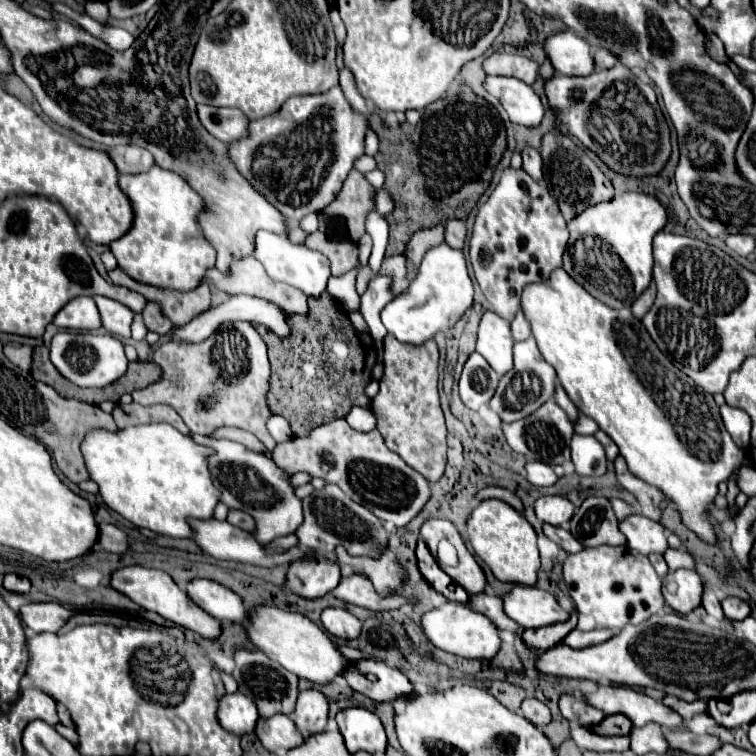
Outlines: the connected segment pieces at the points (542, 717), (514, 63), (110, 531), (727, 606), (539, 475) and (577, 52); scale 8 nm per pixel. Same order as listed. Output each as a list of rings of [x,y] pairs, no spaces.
[[[526,697],[526,699],[522,701],[520,709],[522,709],[522,715],[524,715],[530,723],[534,723],[536,727],[544,727],[544,725],[550,723],[550,709],[548,709],[542,701],[538,701],[538,699],[534,699],[534,697]]]
[[[492,53],[484,61],[484,71],[488,75],[506,75],[516,77],[528,85],[534,85],[538,77],[538,63],[522,57],[522,55],[506,55],[506,53]]]
[[[98,523],[98,545],[110,553],[124,553],[128,549],[128,537],[114,525]]]
[[[726,597],[724,601],[722,601],[722,609],[724,609],[724,613],[726,613],[726,617],[728,619],[746,619],[748,615],[750,615],[750,605],[746,603],[746,601],[742,601],[742,599],[738,599],[738,597]]]
[[[528,463],[526,465],[526,477],[536,487],[550,487],[558,481],[556,473],[546,463]]]
[[[562,31],[548,37],[544,49],[554,69],[562,75],[584,77],[588,73],[594,73],[594,57],[590,53],[588,41],[572,31]]]

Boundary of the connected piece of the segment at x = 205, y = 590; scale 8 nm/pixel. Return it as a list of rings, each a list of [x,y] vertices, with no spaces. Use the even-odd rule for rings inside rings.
[[[192,579],[186,585],[186,593],[200,609],[216,617],[218,621],[244,623],[248,617],[248,609],[244,607],[242,599],[234,591],[216,581]]]

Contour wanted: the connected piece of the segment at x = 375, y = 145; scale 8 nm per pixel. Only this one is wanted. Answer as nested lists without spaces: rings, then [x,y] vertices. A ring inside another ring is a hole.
[[[368,129],[366,133],[365,154],[374,156],[379,151],[379,139],[372,129]]]

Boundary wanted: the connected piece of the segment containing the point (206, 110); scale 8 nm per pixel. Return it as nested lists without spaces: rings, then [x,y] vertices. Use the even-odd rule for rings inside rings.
[[[198,105],[198,117],[202,125],[224,143],[232,143],[232,141],[240,141],[240,137],[248,137],[250,119],[244,117],[240,109]]]

